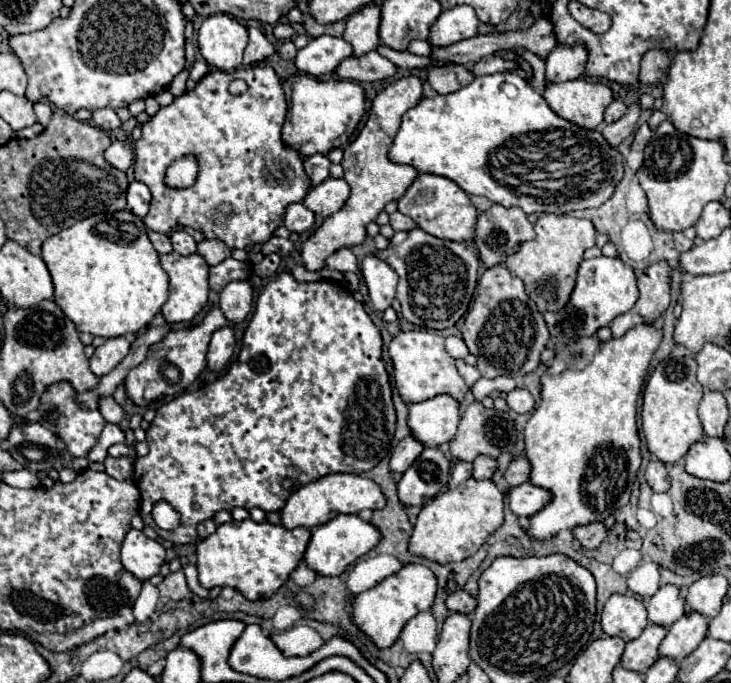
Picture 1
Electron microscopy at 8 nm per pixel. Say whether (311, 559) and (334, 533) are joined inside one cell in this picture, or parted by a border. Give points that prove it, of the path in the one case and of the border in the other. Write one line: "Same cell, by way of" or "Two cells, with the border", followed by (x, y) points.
Same cell, by way of (323, 548)

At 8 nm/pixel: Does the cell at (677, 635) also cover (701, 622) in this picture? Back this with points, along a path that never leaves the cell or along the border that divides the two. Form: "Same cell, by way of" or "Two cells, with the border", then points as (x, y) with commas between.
Same cell, by way of (687, 626)

